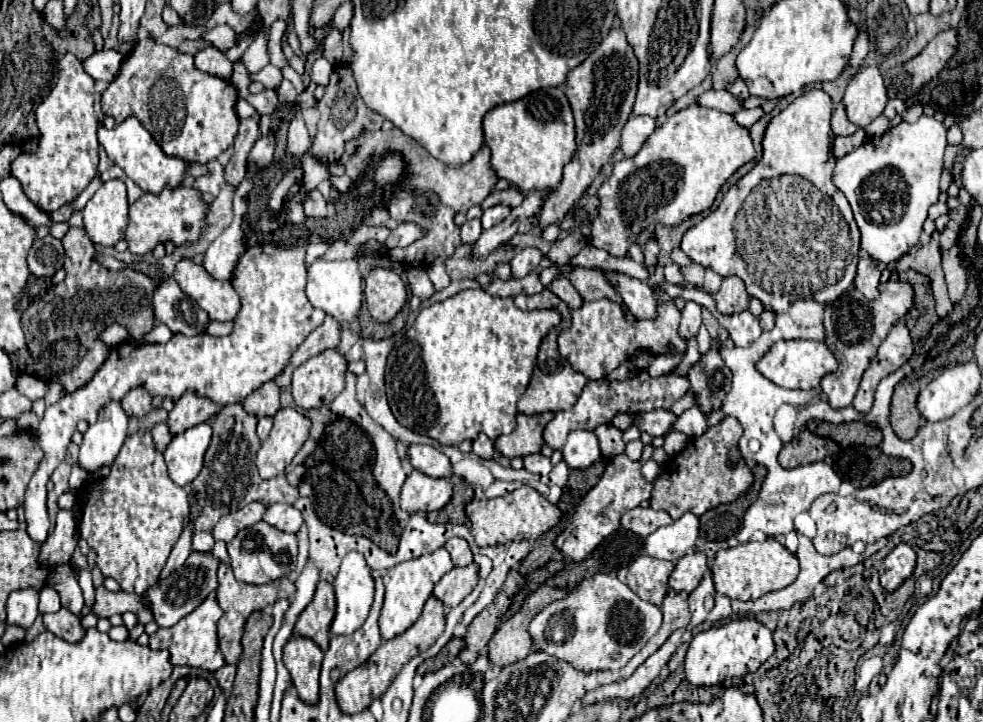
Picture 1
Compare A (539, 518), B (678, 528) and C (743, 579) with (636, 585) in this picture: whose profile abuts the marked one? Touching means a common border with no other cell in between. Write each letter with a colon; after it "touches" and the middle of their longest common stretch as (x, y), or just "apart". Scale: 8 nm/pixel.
A: apart
B: touches (658, 558)
C: apart

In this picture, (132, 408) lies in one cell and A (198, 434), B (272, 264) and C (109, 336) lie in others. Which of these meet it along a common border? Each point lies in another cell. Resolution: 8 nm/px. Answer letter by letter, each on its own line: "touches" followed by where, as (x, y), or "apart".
A: apart
B: touches (134, 388)
C: apart

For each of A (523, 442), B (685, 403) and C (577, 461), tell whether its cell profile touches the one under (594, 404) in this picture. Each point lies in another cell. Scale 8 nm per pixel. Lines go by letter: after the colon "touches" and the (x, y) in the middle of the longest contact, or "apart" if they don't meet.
A: touches (542, 435)
B: touches (678, 400)
C: touches (574, 430)

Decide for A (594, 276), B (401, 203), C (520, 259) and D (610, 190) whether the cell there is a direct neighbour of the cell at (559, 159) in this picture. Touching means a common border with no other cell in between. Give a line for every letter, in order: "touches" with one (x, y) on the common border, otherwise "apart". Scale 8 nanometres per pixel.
A: apart
B: touches (490, 160)
C: apart
D: apart

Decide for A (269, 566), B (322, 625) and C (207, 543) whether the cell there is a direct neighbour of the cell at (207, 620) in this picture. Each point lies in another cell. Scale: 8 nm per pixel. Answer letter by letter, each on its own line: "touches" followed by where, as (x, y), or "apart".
A: apart
B: apart
C: apart

